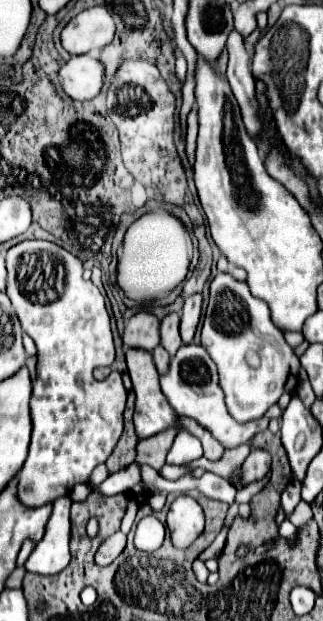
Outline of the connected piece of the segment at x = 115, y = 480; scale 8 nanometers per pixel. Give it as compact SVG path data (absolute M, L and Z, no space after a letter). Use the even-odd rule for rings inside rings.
M132 463L124 471L118 471L118 473L110 475L104 483L100 483L100 485L96 485L92 489L100 491L104 495L116 495L116 493L130 491L140 481L142 481L142 477L140 477L140 463Z

